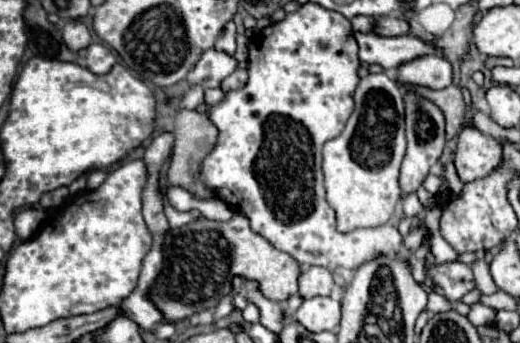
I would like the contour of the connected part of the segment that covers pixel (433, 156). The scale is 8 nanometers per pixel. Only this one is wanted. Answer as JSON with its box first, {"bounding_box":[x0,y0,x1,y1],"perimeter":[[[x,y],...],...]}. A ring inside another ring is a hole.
{"bounding_box":[401,95,445,195],"perimeter":[[[407,95],[405,97],[405,123],[407,123],[407,153],[401,165],[401,191],[403,195],[415,193],[421,183],[425,181],[425,177],[429,175],[431,167],[437,163],[437,159],[443,153],[445,147],[445,119],[441,115],[441,111],[427,99],[419,99],[415,95]]]}

